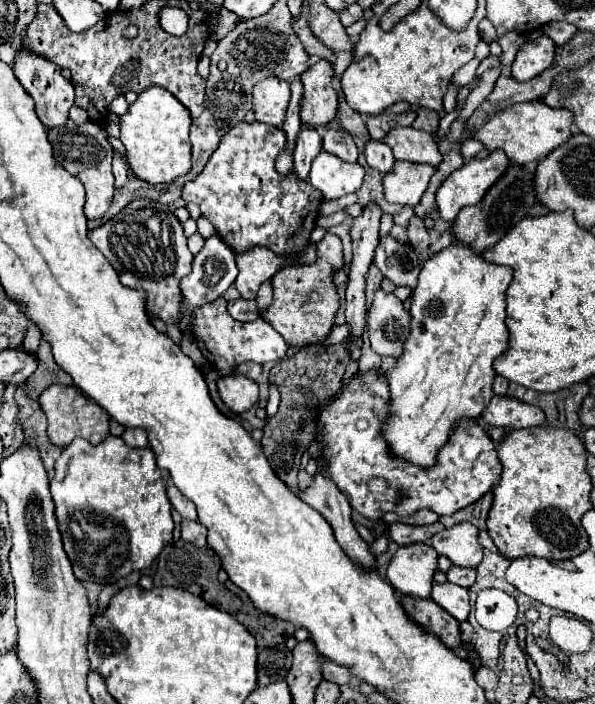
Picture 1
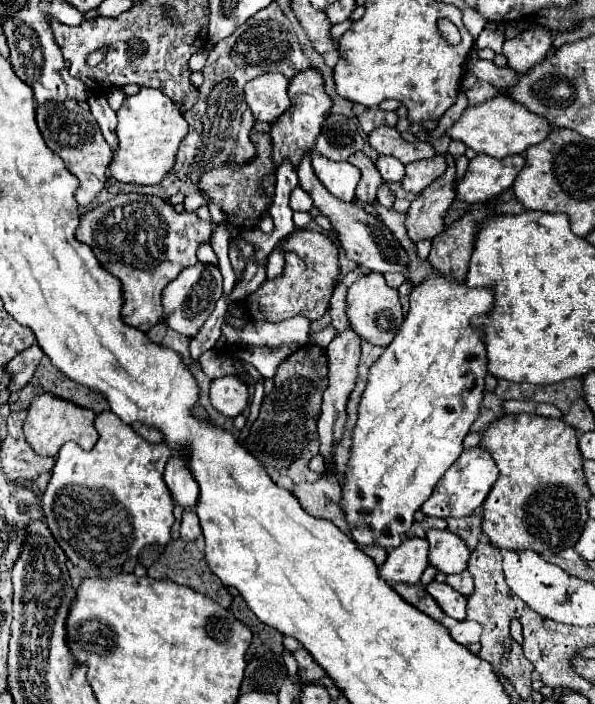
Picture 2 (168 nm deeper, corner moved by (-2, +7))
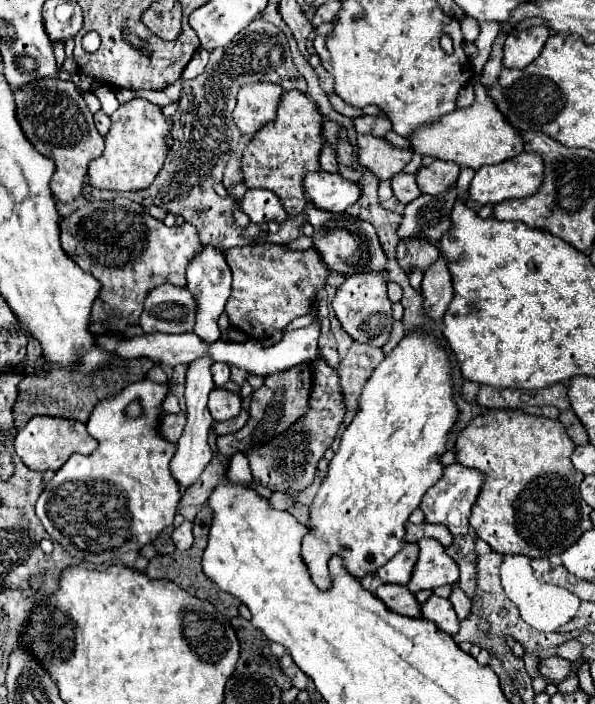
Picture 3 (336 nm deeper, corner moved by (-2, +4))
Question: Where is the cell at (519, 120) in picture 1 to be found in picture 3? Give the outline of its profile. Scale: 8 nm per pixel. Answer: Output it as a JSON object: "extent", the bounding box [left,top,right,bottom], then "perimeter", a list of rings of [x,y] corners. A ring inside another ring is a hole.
{"extent":[409,80,523,170],"perimeter":[[[475,80],[472,85],[475,88],[475,102],[469,108],[457,108],[455,112],[443,116],[443,120],[435,120],[435,124],[427,124],[427,128],[419,128],[415,136],[409,136],[411,152],[455,162],[473,170],[485,164],[505,162],[523,152],[523,140],[519,132],[503,118],[503,114],[499,114],[493,100],[485,92],[485,86]]]}

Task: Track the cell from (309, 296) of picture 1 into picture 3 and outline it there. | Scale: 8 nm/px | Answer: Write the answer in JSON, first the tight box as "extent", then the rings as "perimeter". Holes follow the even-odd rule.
{"extent":[223,242,329,340],"perimeter":[[[263,242],[229,248],[223,254],[233,272],[233,290],[225,314],[231,328],[241,330],[255,340],[269,338],[297,316],[311,314],[315,310],[315,296],[325,286],[329,274],[321,256],[313,248],[291,252],[279,244]]]}

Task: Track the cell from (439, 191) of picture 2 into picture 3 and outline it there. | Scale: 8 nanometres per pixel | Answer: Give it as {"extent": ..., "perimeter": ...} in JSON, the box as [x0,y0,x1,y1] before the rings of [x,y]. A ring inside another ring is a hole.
{"extent":[397,238,439,276],"perimeter":[[[413,238],[413,240],[403,240],[397,246],[397,262],[407,276],[411,274],[413,268],[427,272],[437,258],[439,258],[439,248],[431,242]]]}

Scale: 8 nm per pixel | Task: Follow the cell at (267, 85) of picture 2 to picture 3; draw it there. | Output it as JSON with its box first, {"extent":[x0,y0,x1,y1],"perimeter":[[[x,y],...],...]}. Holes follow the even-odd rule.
{"extent":[233,82,281,134],"perimeter":[[[253,82],[239,90],[233,120],[243,134],[255,134],[263,124],[275,118],[281,100],[281,86],[269,82]]]}

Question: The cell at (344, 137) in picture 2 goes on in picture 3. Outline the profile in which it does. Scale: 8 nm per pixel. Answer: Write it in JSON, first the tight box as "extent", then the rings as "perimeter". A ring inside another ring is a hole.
{"extent":[319,142,337,172],"perimeter":[[[325,142],[323,144],[323,150],[321,150],[321,156],[319,156],[319,162],[321,162],[321,170],[325,172],[337,172],[337,158],[335,158],[335,152],[333,148]]]}

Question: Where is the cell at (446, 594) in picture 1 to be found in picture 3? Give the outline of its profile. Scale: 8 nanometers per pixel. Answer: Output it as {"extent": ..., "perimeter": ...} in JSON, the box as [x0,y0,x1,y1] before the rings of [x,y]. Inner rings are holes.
{"extent":[421,594,459,636],"perimeter":[[[431,594],[429,600],[423,604],[421,612],[423,612],[423,618],[435,622],[441,632],[447,632],[447,634],[451,634],[451,636],[457,634],[457,630],[459,630],[459,620],[457,620],[455,610],[453,610],[453,606],[451,606],[449,600]]]}

